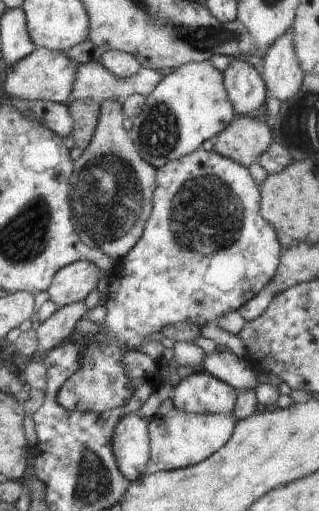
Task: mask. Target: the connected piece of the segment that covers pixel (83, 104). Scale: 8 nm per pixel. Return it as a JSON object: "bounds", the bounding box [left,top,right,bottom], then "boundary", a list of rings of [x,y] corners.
{"bounds":[69,99,100,150],"boundary":[[[79,99],[70,104],[69,110],[74,120],[72,136],[76,146],[85,150],[91,142],[100,115],[100,103],[93,99]]]}

